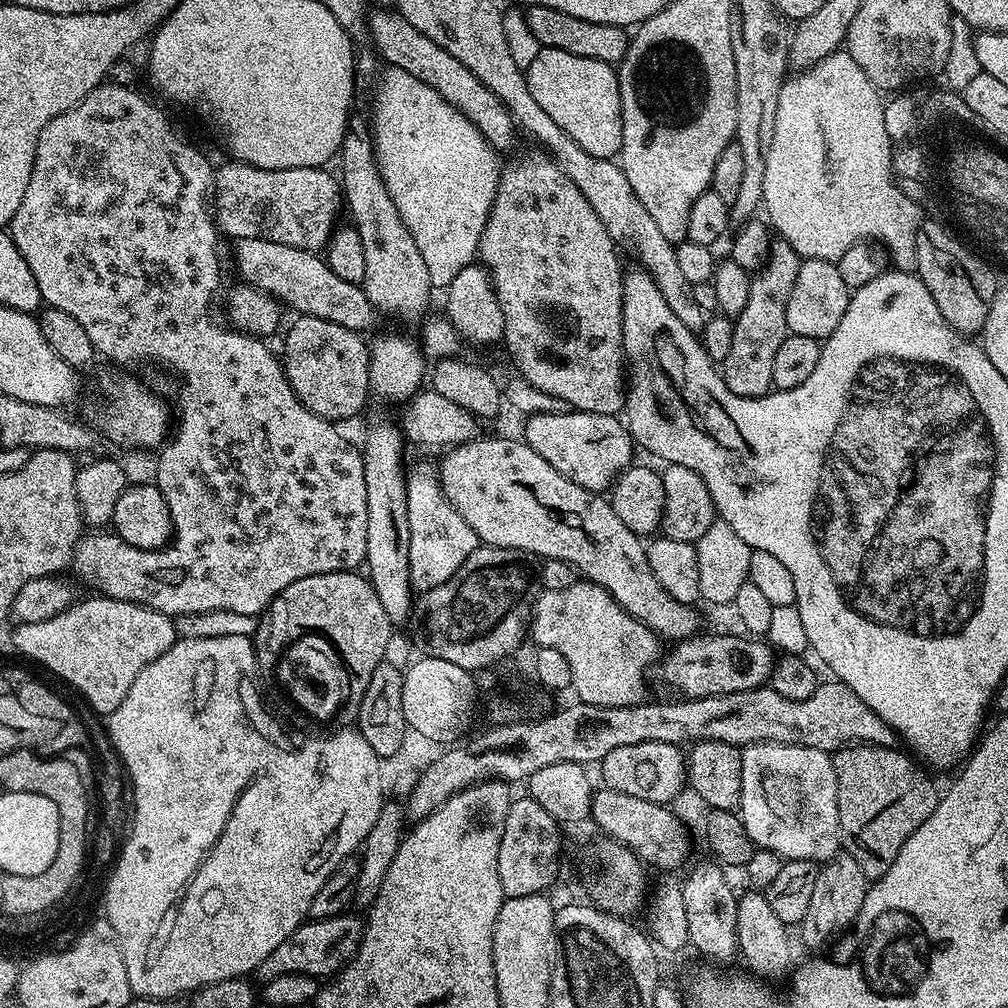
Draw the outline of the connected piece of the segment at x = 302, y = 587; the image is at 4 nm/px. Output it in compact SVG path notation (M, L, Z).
M356 570L346 572L327 572L314 574L310 578L298 578L286 590L277 594L268 605L258 624L259 631L254 637L256 646L256 666L261 673L273 671L274 648L272 640L287 642L301 636L304 630L319 630L328 632L340 645L340 650L347 656L349 667L360 685L356 693L366 694L365 685L370 680L370 674L385 663L388 643L392 640L394 625L392 619L382 610L382 602L378 602L378 594L374 594L372 584L367 575Z

